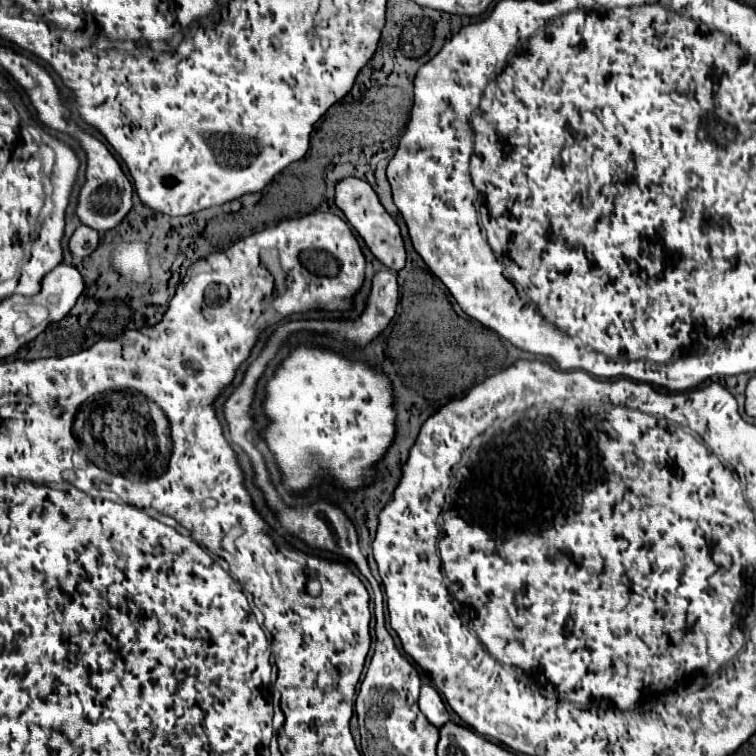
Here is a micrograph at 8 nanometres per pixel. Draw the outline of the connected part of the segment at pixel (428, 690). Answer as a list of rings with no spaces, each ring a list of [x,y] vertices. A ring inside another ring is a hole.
[[[423,685],[421,687],[419,709],[429,719],[429,723],[433,723],[435,727],[441,727],[441,725],[445,725],[445,721],[449,721],[447,707],[445,707],[445,703],[443,703],[443,699],[437,693],[435,687],[429,687],[429,685]]]

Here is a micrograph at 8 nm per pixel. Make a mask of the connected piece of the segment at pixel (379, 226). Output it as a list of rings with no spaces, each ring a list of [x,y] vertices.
[[[347,177],[341,179],[335,185],[335,205],[343,211],[343,215],[347,217],[347,221],[351,223],[351,227],[363,237],[363,241],[367,243],[367,247],[371,249],[371,253],[389,269],[393,271],[401,271],[405,267],[405,247],[403,247],[403,239],[401,239],[401,231],[397,227],[397,223],[393,221],[393,217],[385,211],[385,207],[379,203],[377,193],[371,189],[369,183],[357,179],[357,177]]]

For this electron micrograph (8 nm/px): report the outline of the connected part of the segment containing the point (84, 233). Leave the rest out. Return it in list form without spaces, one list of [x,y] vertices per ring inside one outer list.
[[[85,225],[77,227],[69,239],[69,251],[73,255],[73,261],[87,257],[97,247],[97,243],[99,243],[99,233],[95,229]]]

